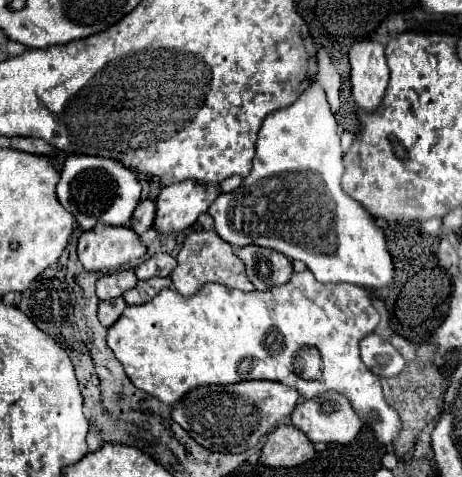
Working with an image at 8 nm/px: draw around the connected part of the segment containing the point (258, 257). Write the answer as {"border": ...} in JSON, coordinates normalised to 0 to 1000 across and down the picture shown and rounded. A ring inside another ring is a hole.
{"border":[[[541,512],[515,520],[511,537],[532,553],[532,574],[554,608],[610,600],[632,579],[632,549],[589,520],[563,520],[554,512]]]}

